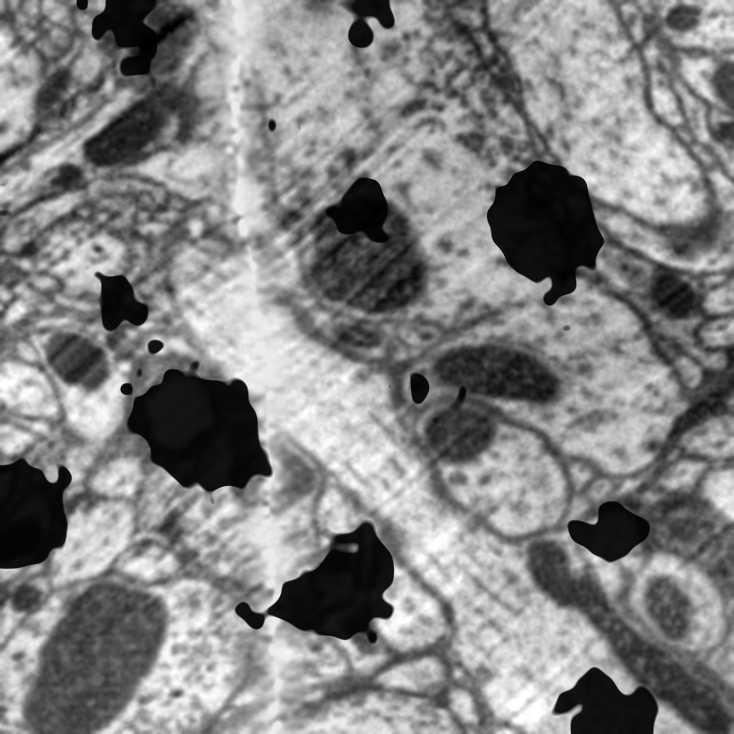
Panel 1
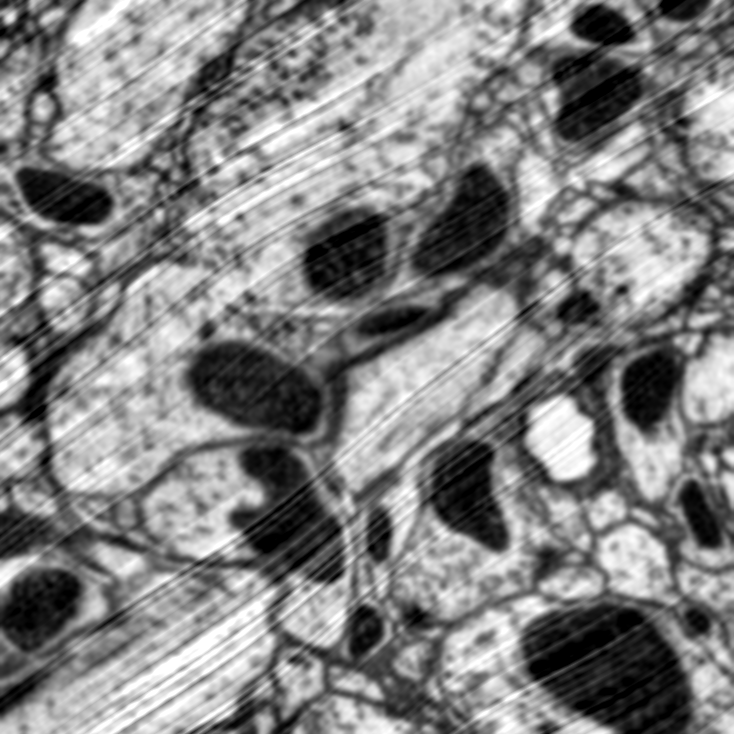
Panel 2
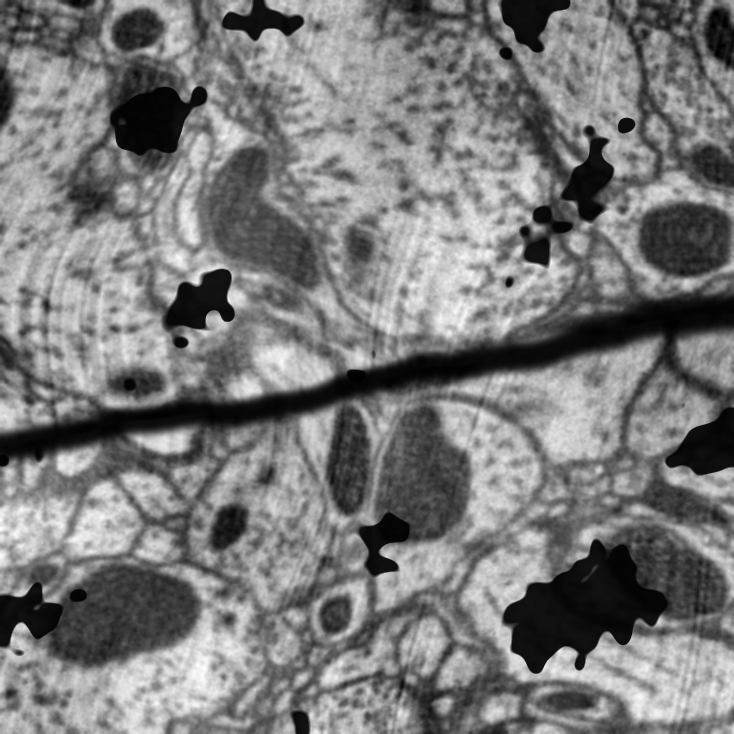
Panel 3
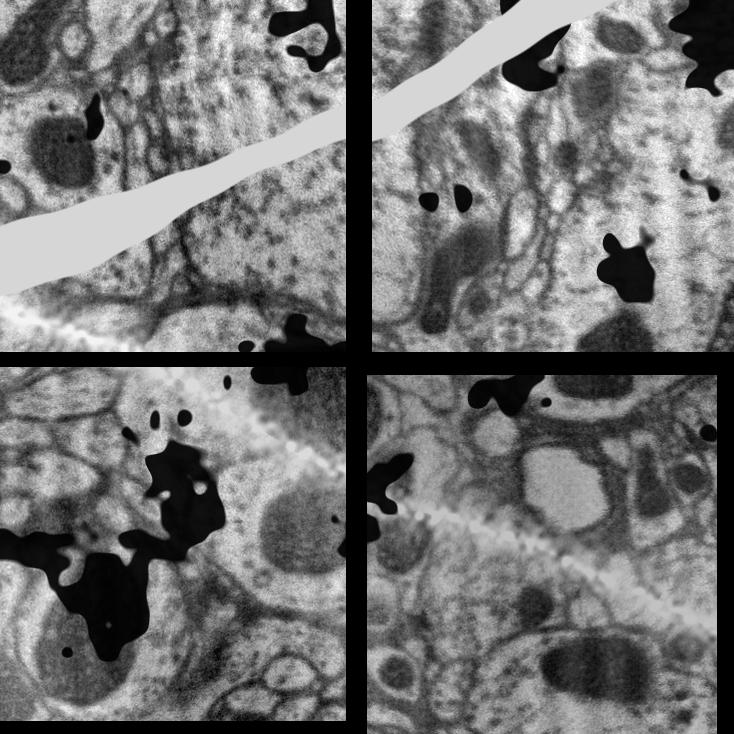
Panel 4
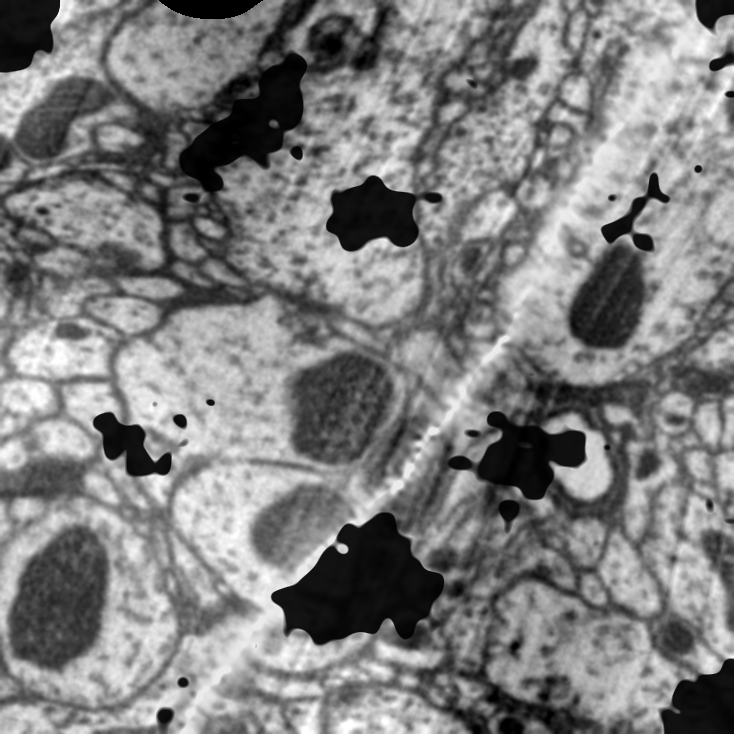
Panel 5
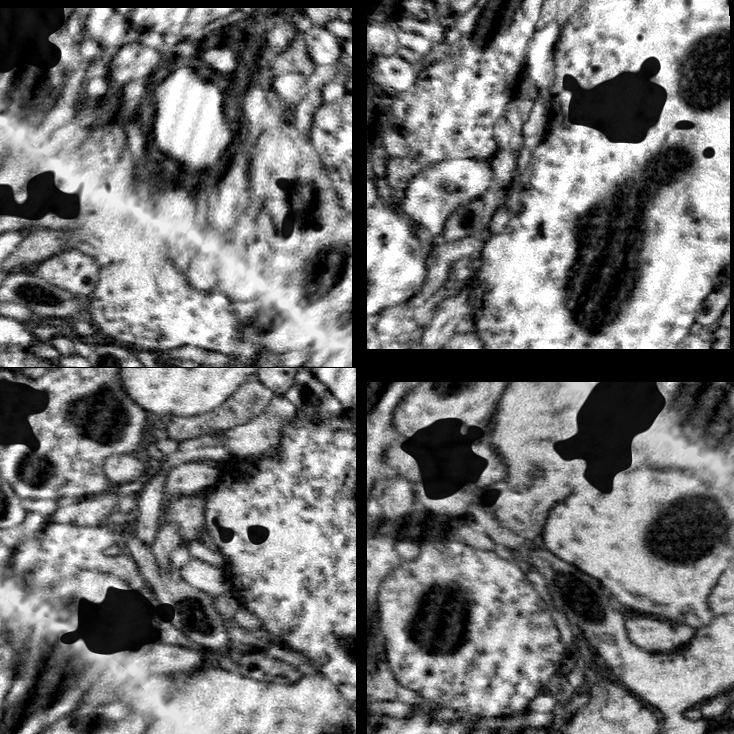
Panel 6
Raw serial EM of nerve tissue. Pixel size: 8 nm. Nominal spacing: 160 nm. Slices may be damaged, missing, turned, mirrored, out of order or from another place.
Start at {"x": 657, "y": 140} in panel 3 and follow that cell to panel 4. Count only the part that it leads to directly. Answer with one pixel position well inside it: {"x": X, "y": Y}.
{"x": 73, "y": 40}

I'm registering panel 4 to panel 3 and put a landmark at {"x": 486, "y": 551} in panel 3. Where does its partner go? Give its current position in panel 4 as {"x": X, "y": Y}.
{"x": 237, "y": 592}

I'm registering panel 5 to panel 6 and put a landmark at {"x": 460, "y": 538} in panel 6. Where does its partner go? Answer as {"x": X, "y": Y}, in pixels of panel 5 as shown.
{"x": 93, "y": 493}

